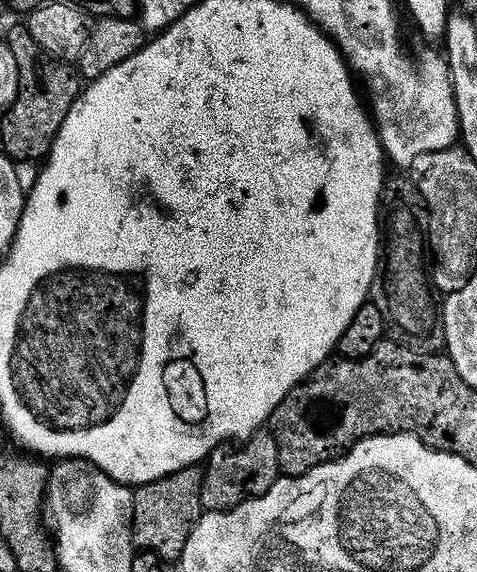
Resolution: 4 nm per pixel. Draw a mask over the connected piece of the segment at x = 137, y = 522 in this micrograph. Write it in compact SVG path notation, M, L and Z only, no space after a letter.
M202 464L190 465L173 475L153 479L153 483L136 485L133 489L133 519L131 540L140 550L160 555L178 555L189 539L189 531L203 516L203 474Z

